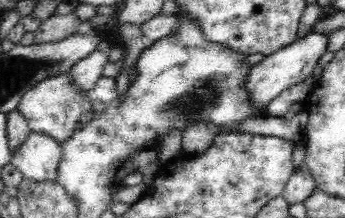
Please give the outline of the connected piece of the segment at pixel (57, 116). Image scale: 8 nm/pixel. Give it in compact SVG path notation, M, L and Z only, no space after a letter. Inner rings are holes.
M69 73L49 76L35 84L35 87L20 99L16 110L26 119L31 132L44 133L56 139L58 144L66 142L74 131L81 130L90 121L92 113L90 99L75 88Z

